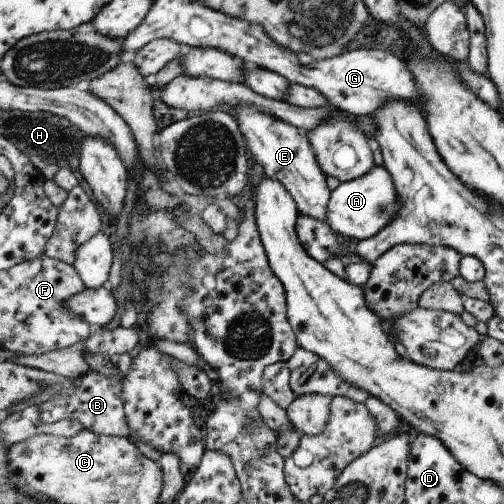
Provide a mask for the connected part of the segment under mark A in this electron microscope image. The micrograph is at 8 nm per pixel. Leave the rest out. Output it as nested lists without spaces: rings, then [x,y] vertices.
[[[374,165],[367,174],[351,181],[341,182],[331,190],[327,200],[325,224],[338,235],[361,241],[374,236],[395,216],[397,196],[383,166]]]

